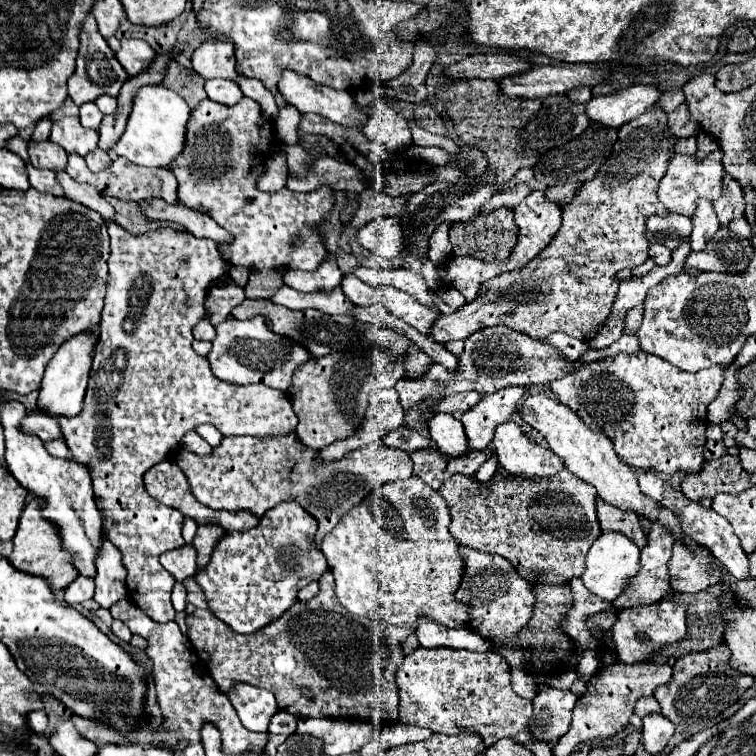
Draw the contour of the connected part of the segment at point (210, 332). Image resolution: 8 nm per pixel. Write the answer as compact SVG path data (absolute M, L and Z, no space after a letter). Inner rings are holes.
M201 319L195 327L193 327L193 337L195 339L203 339L203 341L211 341L215 337L215 327L207 321L207 319Z

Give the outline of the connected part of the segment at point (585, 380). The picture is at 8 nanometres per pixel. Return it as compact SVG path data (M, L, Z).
M639 351L639 353L619 353L615 357L603 357L603 359L591 361L585 367L581 367L579 371L571 371L571 375L565 375L563 379L551 381L551 391L557 395L557 399L561 403L565 403L567 407L571 407L571 411L575 411L587 423L587 427L591 427L593 431L603 431L611 439L611 443L615 447L615 453L629 467L635 467L635 469L655 469L655 471L661 471L661 473L675 473L675 471L699 473L703 469L703 463L705 463L703 445L707 443L707 437L705 437L705 429L707 429L707 405L717 397L723 379L725 379L725 369L723 367L711 367L711 369L703 369L703 371L697 371L697 373L685 373L685 371L679 371L679 369L671 367L671 363L667 363L665 359L659 359L655 355Z

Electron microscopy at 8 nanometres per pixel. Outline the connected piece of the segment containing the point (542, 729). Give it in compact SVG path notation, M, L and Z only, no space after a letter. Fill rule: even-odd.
M541 687L533 699L531 723L527 723L535 741L551 743L561 739L569 731L575 703L577 697L571 691Z

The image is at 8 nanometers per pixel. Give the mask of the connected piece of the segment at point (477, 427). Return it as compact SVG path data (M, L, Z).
M523 387L499 389L497 393L487 395L475 407L465 411L461 415L461 421L465 427L469 449L485 451L493 439L495 427L511 419L525 395L527 391Z

